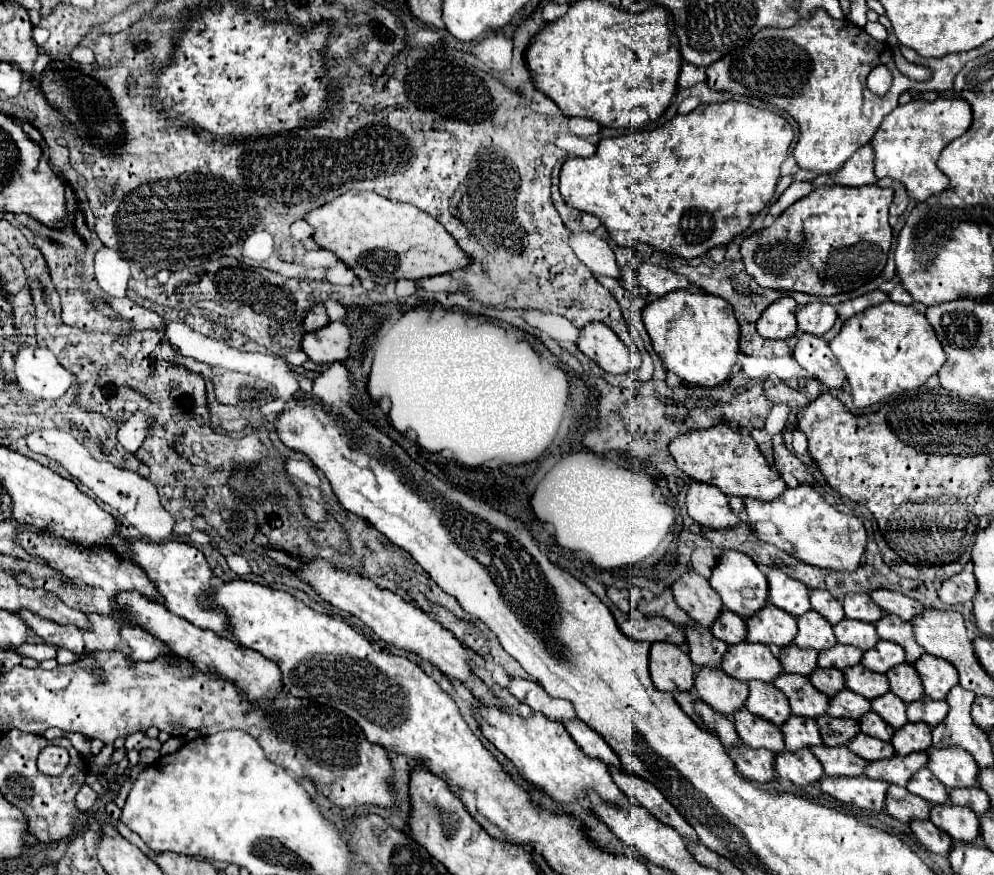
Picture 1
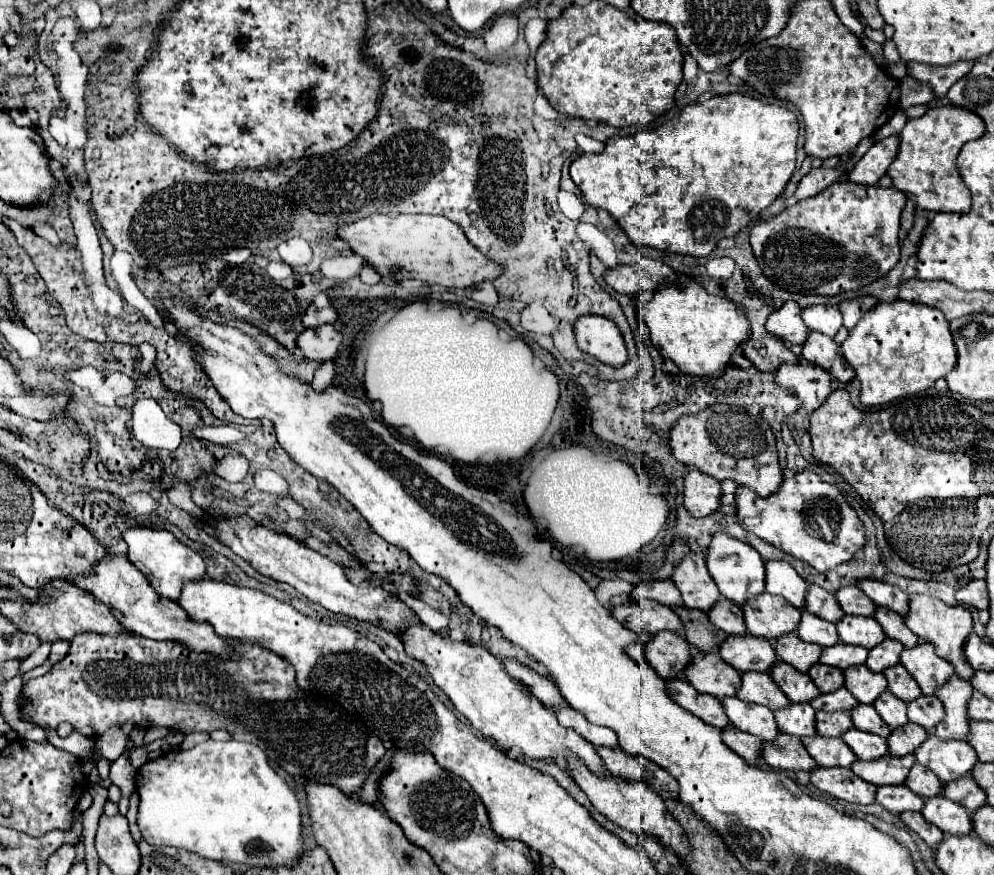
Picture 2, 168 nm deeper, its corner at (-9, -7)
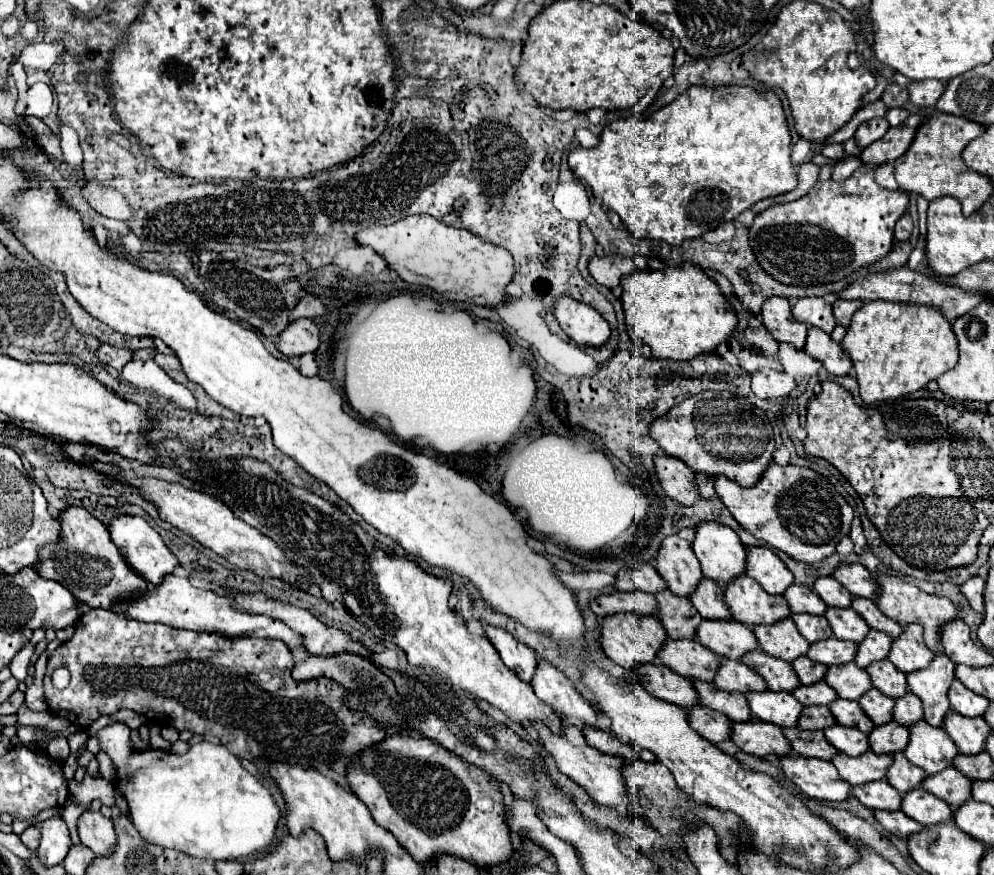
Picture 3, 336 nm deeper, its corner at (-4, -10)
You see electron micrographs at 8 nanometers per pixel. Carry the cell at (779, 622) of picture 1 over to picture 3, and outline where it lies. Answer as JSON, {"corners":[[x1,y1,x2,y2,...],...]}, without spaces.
{"corners":[[740,576,724,588,724,602,730,606,734,620,742,624,772,624,790,616,790,608,782,596,772,596,750,576]]}

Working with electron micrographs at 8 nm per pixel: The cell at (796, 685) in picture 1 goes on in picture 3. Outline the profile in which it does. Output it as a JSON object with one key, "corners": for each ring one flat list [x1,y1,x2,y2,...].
{"corners":[[760,648,752,650,752,652,746,652,740,662,744,662,746,666,750,666,752,670,756,670,768,690,774,690,774,692,792,692,796,686,800,686,800,680,794,672,794,668,780,660,780,658,774,658,774,656,768,656,766,652,762,652]]}

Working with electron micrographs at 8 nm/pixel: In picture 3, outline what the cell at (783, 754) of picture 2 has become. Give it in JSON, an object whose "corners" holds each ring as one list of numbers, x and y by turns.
{"corners":[[746,720,746,722,734,722,730,728,730,740,744,752,754,756,786,756,792,752,788,740,784,740,784,734,776,724,764,724,762,720]]}

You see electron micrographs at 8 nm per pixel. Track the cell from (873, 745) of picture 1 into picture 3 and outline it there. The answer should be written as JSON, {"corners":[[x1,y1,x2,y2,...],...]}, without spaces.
{"corners":[[834,724,832,728,824,730,824,736,838,752,844,752,848,756,860,756,862,752,866,752,870,748,868,736,856,728]]}

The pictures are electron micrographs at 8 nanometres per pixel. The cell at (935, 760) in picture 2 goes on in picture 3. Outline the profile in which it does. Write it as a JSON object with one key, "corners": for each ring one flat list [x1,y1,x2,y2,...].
{"corners":[[920,720,908,726,908,730,910,740,904,754,912,764,920,766,926,774,938,774,952,764,958,748,942,728,932,728,928,722]]}

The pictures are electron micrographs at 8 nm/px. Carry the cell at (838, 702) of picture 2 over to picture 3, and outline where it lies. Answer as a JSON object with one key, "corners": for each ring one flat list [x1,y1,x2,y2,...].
{"corners":[[816,682,816,684,800,684,800,688,792,690,792,696,796,700,800,700,800,704,804,706,828,706,832,700,836,700,836,692,832,692,832,688,826,682]]}

